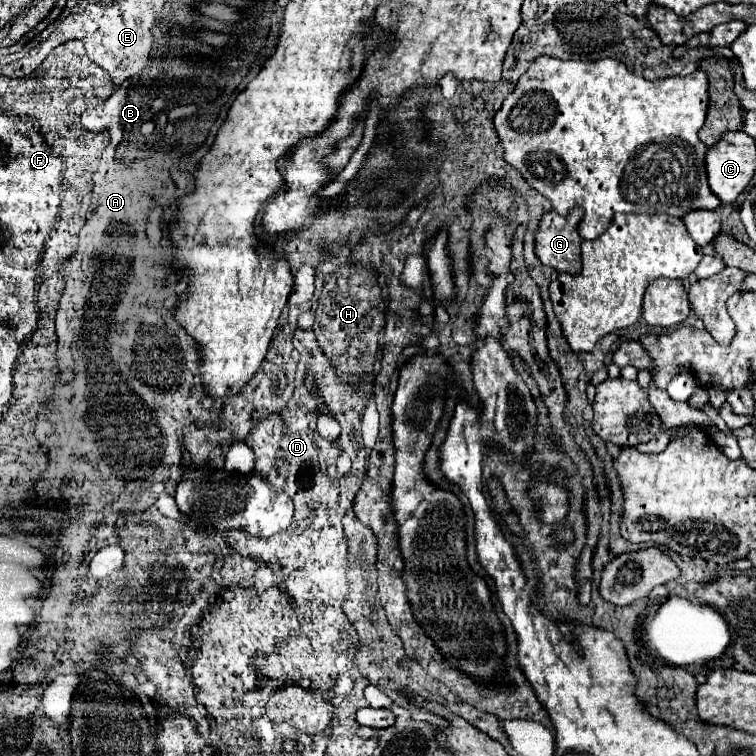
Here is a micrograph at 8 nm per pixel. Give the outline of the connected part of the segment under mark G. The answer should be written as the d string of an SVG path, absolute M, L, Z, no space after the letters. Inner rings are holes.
M572 209L566 217L556 211L544 213L536 233L536 255L542 265L570 275L580 273L580 245L584 241L578 233L578 219L582 215L574 215L576 211ZM568 219L574 223L568 223Z

